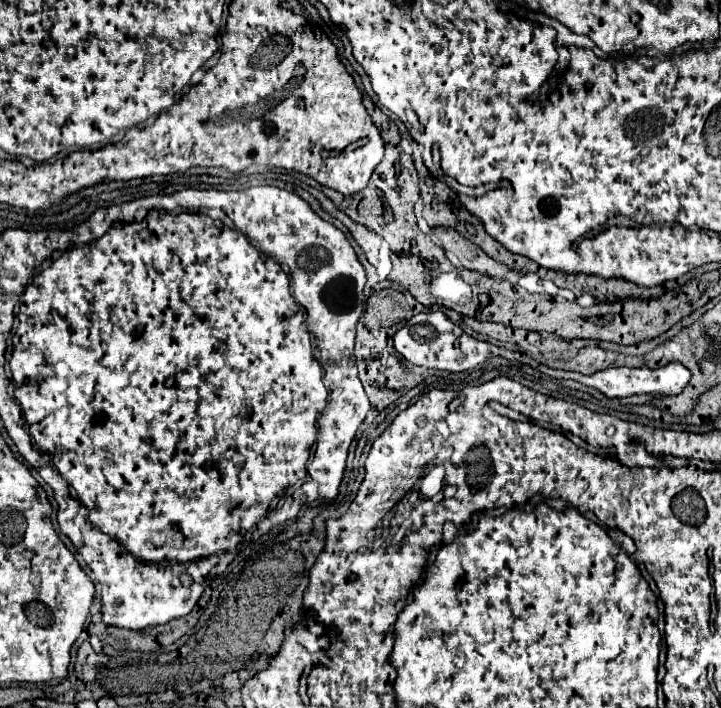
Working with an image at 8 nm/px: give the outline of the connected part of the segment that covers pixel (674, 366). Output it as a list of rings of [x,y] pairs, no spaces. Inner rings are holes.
[[[670,362],[670,364],[666,364],[662,368],[654,368],[654,370],[646,368],[646,366],[644,368],[610,368],[610,370],[590,374],[590,376],[576,374],[576,372],[562,372],[562,370],[551,369],[543,364],[540,366],[540,370],[551,378],[576,380],[580,384],[592,386],[608,398],[622,398],[622,396],[632,396],[632,394],[652,394],[652,396],[662,396],[662,398],[678,396],[684,392],[684,388],[688,386],[688,382],[692,378],[692,372],[680,362]]]

